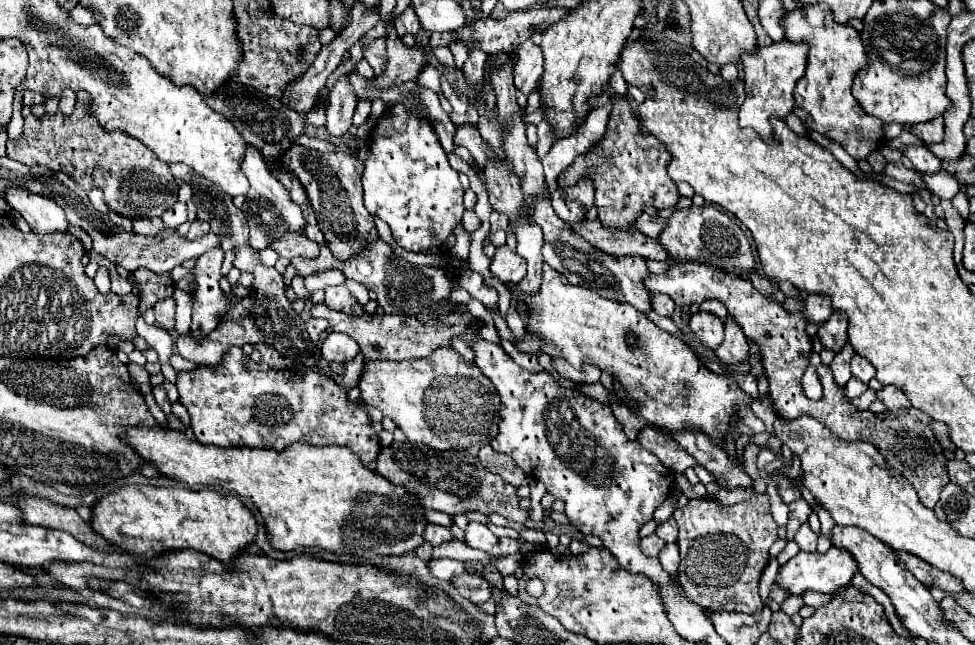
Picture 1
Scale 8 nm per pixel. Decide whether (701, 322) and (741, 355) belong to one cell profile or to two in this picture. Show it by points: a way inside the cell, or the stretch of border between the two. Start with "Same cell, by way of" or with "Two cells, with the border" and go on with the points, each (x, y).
Two cells, with the border (715, 351), (720, 345), (722, 345), (725, 339), (724, 323)

